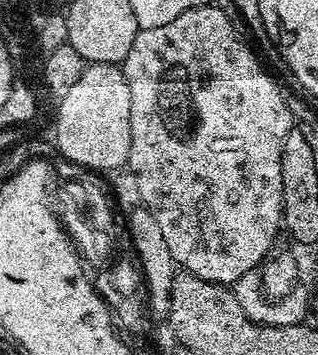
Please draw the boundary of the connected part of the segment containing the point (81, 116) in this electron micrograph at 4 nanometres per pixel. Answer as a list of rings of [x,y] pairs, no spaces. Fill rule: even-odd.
[[[87,64],[85,71],[80,75],[80,79],[76,79],[73,85],[64,96],[57,102],[58,118],[54,121],[54,135],[52,141],[58,146],[59,154],[63,158],[65,156],[70,161],[75,161],[78,165],[83,165],[86,169],[101,169],[107,171],[109,169],[118,169],[125,166],[130,160],[130,120],[132,119],[132,91],[128,91],[128,79],[123,75],[121,68],[118,65],[92,65]]]

